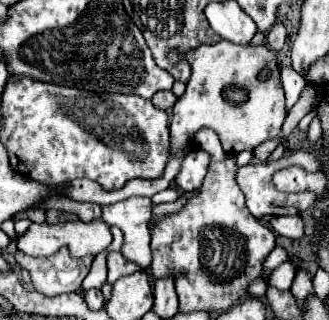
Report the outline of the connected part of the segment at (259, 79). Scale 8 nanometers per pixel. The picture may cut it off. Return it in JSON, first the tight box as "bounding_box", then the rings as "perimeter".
{"bounding_box":[171,40,287,156],"perimeter":[[[221,40],[213,46],[191,50],[189,64],[191,78],[171,114],[171,156],[195,150],[195,134],[201,128],[215,130],[227,154],[253,150],[265,140],[279,138],[281,126],[287,118],[287,108],[277,58],[271,48],[265,44],[237,46]]]}

